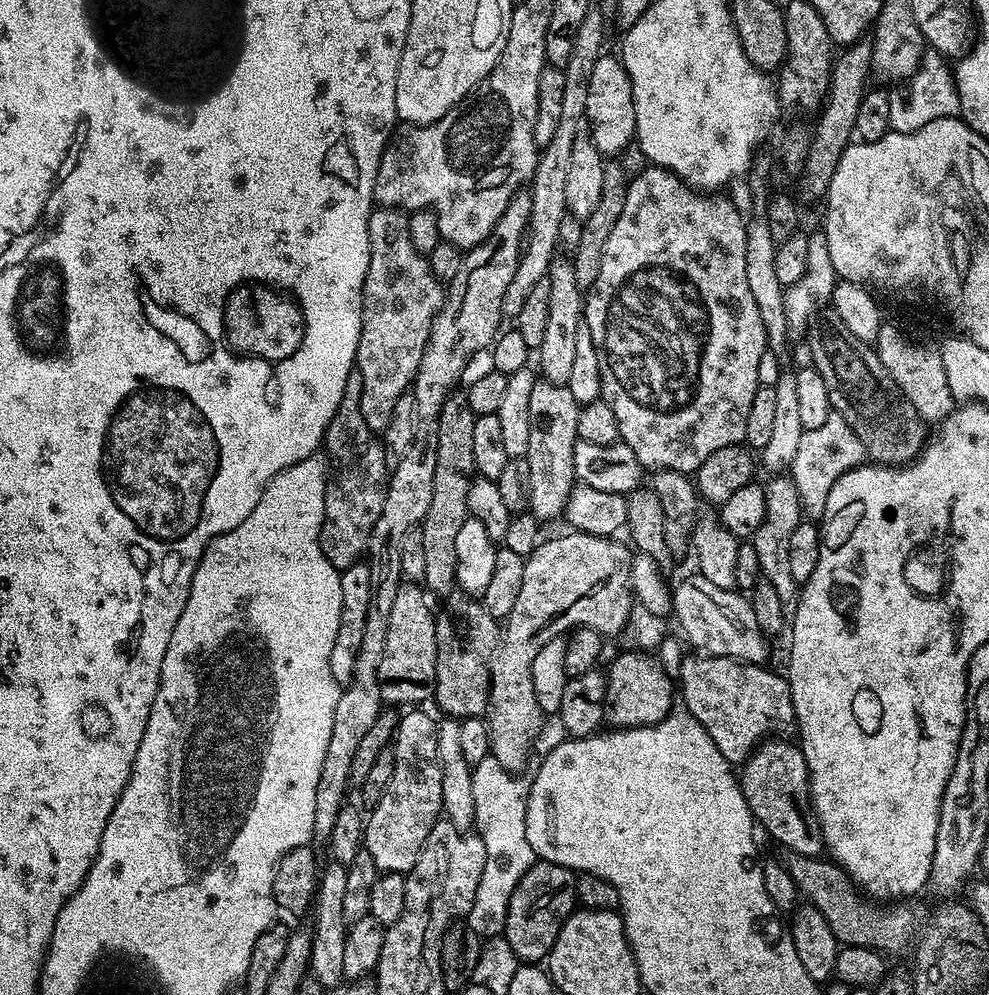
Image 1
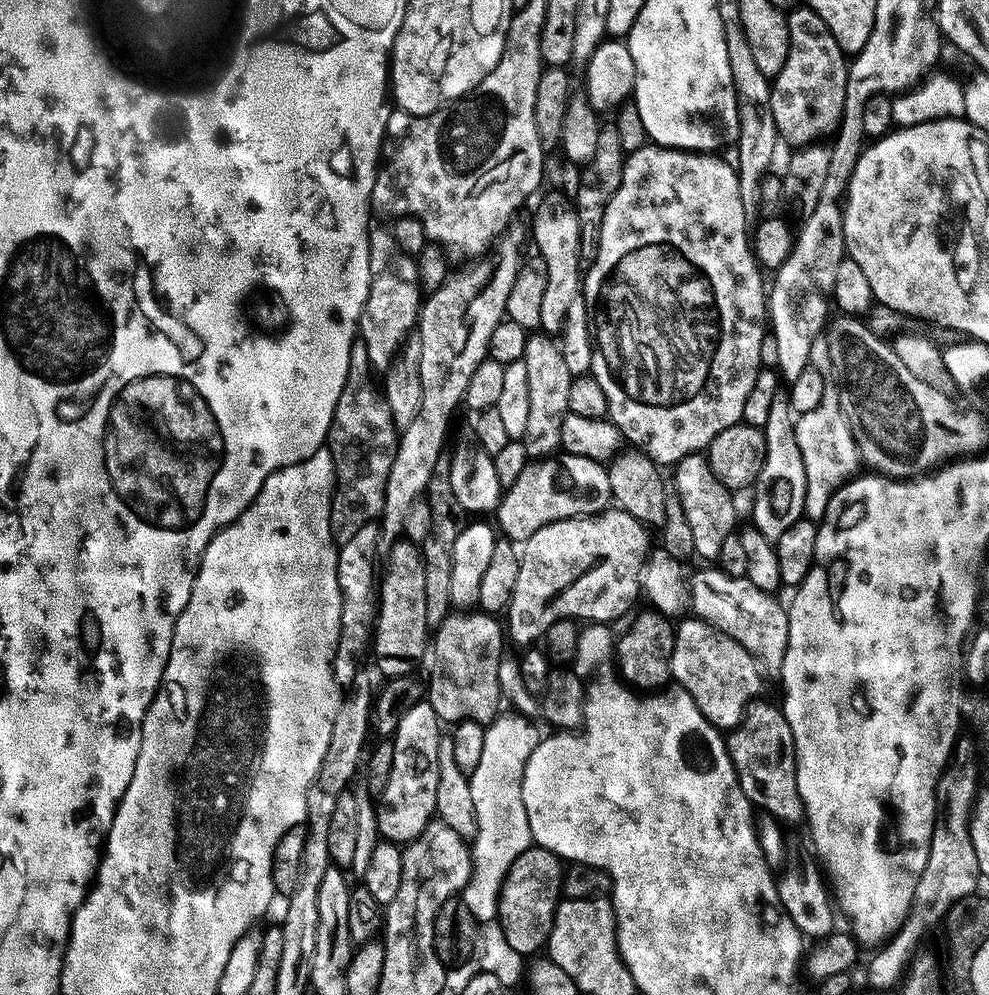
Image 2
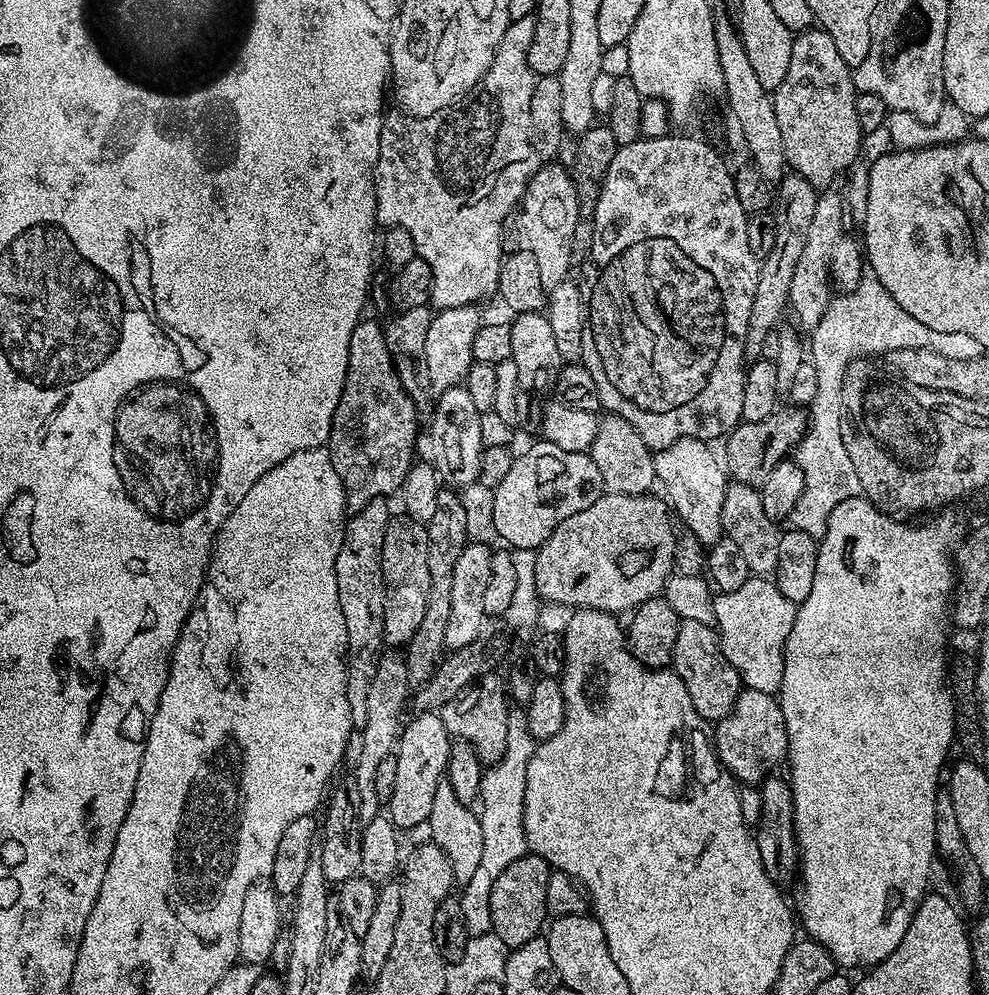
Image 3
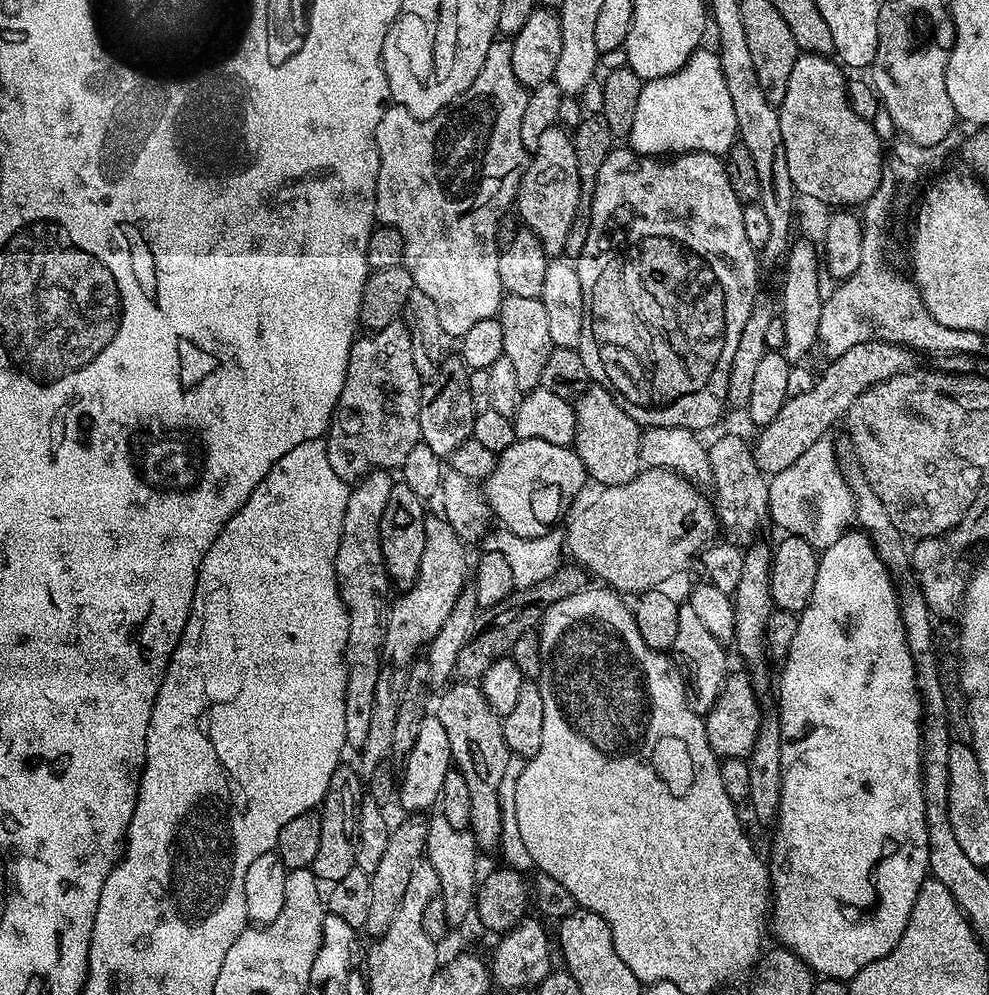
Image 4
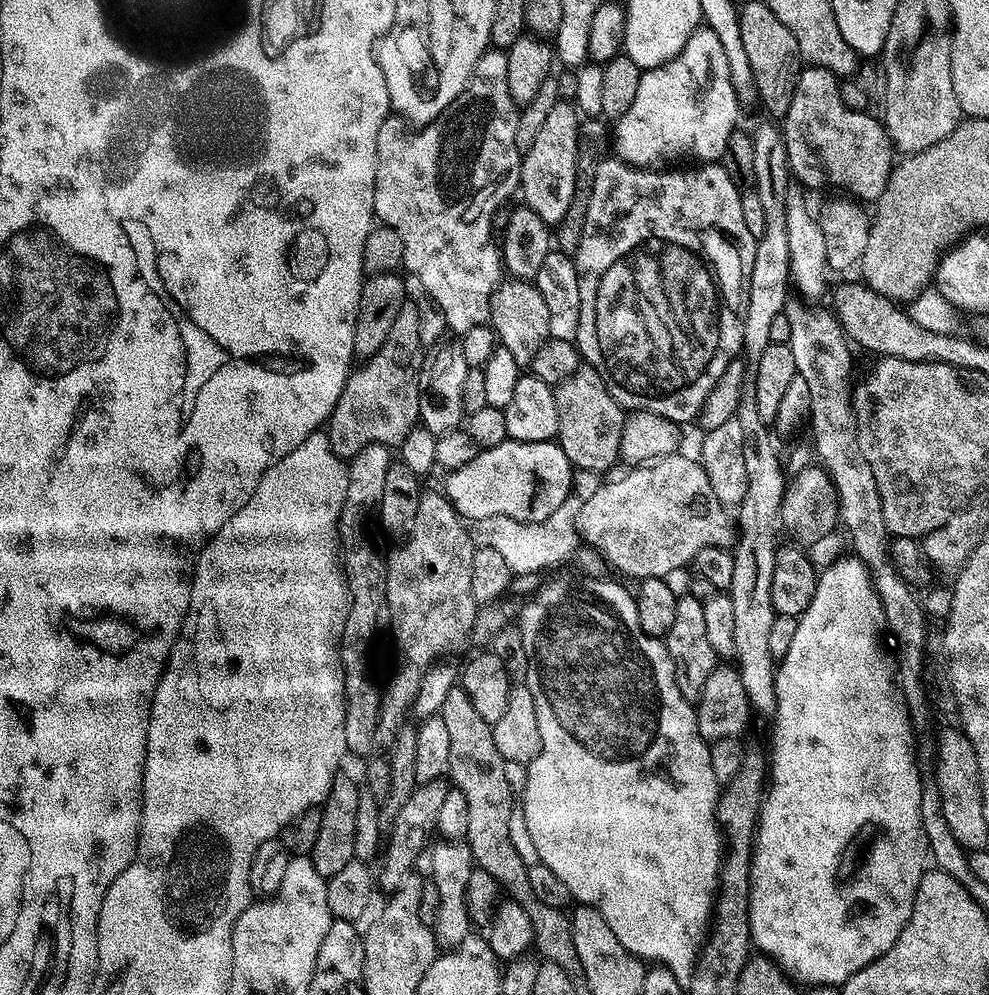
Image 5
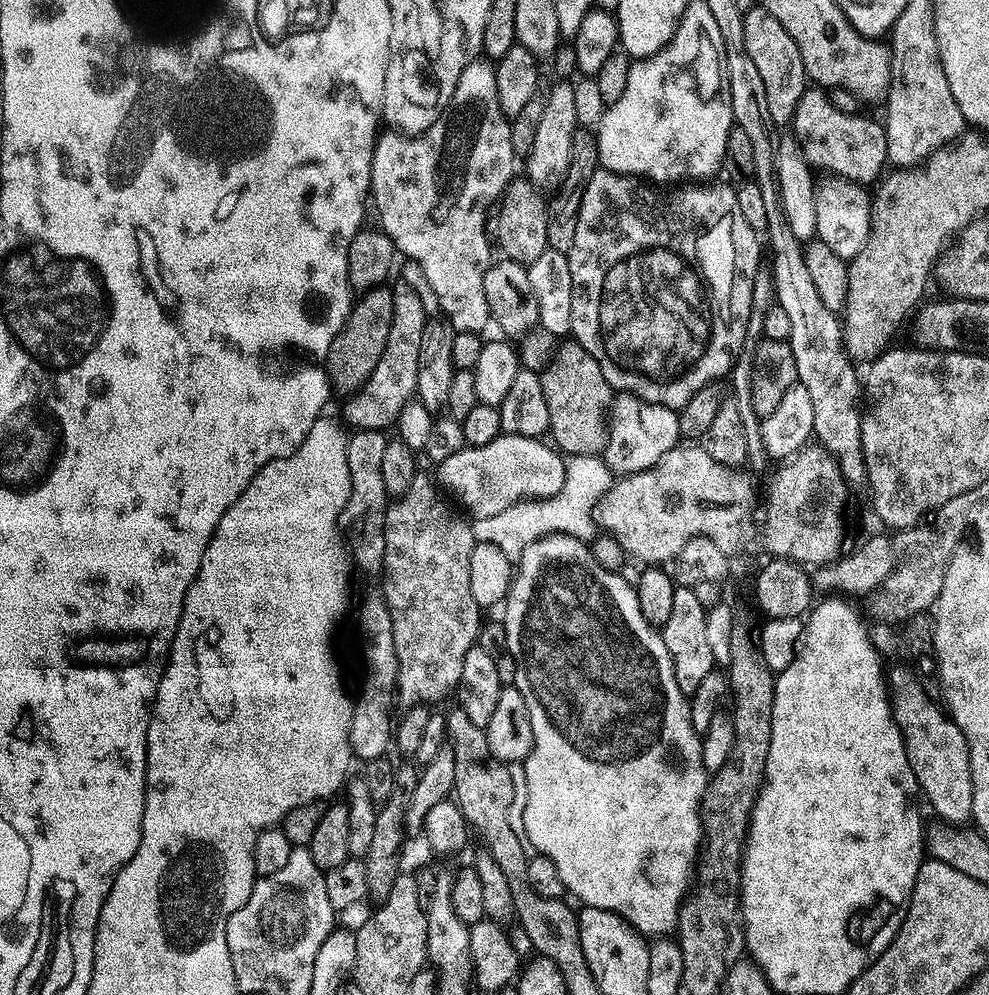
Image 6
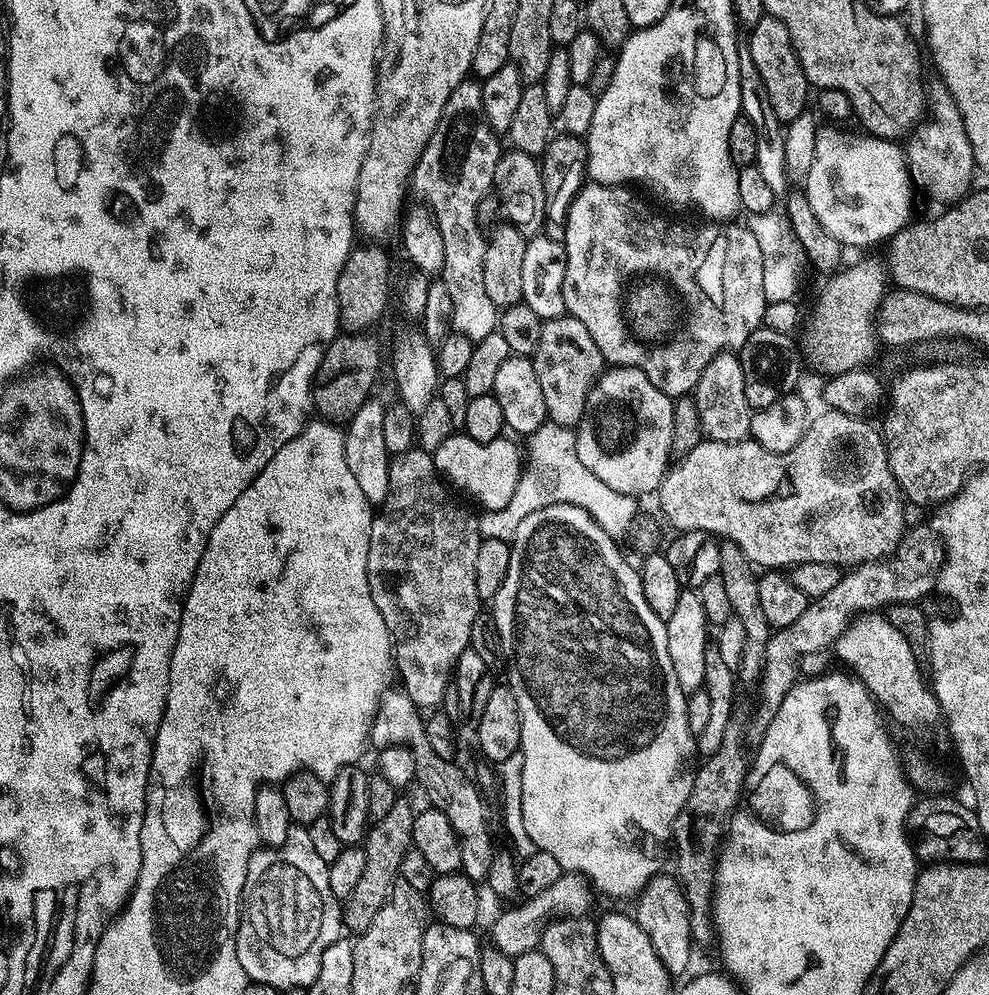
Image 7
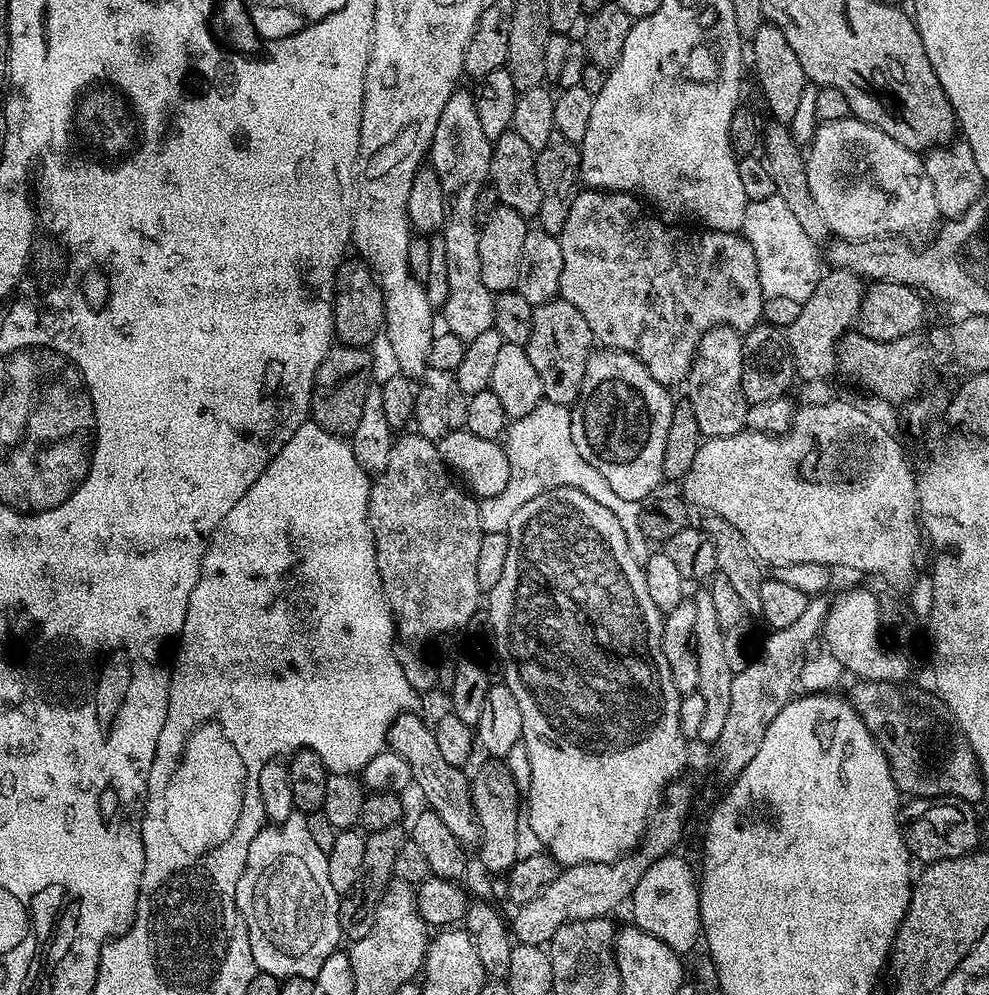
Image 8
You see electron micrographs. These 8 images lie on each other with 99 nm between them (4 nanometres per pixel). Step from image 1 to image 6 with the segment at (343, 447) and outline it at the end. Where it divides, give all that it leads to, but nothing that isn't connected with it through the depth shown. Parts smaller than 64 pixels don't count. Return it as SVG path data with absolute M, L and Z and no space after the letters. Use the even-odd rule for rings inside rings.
M402 278L391 285L394 310L390 318L390 334L386 337L386 350L374 366L374 374L360 387L360 391L347 397L343 419L353 429L374 428L384 430L395 425L402 406L416 394L418 382L418 356L421 353L422 334L430 313L422 306L422 298Z

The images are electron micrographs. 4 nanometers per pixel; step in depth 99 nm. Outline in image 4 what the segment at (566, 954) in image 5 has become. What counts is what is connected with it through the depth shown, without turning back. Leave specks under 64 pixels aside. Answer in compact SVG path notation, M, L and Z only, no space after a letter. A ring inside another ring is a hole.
M456 682L445 687L434 708L434 714L442 726L446 726L446 738L450 738L452 763L455 771L466 778L470 790L470 831L477 849L495 849L504 835L506 817L500 805L502 793L499 787L510 757L502 734L502 720L492 711L476 682Z

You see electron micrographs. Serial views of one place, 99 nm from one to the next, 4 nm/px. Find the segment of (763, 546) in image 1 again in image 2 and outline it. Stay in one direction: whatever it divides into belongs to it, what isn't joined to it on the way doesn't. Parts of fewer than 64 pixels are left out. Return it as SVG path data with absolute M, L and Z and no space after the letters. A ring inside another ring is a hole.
M794 430L788 434L769 433L765 439L765 455L761 472L755 484L755 500L750 511L754 518L755 531L762 533L766 539L775 542L790 528L803 519L806 496L806 472L801 451L798 448L797 434ZM767 480L780 482L767 482Z

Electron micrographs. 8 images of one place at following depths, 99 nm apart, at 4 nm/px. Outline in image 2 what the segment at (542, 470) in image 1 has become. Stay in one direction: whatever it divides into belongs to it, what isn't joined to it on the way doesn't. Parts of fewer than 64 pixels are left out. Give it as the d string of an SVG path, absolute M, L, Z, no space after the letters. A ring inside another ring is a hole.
M548 334L529 335L523 360L526 362L526 378L530 385L530 419L526 421L526 434L522 443L529 457L544 458L560 448L560 417L568 412L573 376L570 370L566 370L559 343Z

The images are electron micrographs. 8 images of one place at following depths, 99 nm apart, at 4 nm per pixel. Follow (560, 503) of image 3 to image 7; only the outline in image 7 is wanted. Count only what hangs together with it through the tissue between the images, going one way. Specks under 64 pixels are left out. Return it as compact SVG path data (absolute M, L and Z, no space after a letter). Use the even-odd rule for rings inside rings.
M453 434L432 453L432 460L436 463L437 473L453 489L461 488L466 495L473 496L484 510L493 512L510 502L522 475L521 445L519 448L514 441L508 439L512 438L501 438L494 442L474 442L474 438L469 436Z

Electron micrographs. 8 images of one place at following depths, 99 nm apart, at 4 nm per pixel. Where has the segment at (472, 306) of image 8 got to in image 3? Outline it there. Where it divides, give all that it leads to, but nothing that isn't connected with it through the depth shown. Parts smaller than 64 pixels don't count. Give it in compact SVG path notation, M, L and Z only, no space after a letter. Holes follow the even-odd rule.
M535 15L511 21L506 31L502 34L502 42L498 42L494 58L490 62L486 74L480 79L480 83L473 86L471 92L467 96L457 100L456 103L449 104L448 107L438 110L429 116L413 116L403 110L395 110L396 112L389 111L384 117L382 134L380 135L378 162L376 163L376 223L380 226L401 228L402 230L406 230L406 234L410 234L410 238L414 238L416 255L421 256L428 263L432 271L430 300L437 309L476 306L481 303L479 300L484 300L487 296L495 297L497 295L500 286L500 265L502 263L500 231L504 228L504 219L511 212L513 215L514 209L521 203L525 186L530 182L530 178L542 164L528 137L528 127L530 126L530 94L534 94L534 86L538 79L536 73L532 72L528 65L530 42L534 42L535 25Z

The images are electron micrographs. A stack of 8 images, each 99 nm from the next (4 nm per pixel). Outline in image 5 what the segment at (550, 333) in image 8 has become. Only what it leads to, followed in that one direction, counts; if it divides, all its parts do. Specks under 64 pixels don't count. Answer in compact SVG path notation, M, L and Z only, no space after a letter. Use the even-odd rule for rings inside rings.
M581 366L560 384L555 385L558 406L558 430L555 439L573 469L603 474L620 460L620 443L626 419L625 409L610 394L598 370Z

